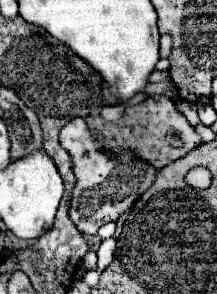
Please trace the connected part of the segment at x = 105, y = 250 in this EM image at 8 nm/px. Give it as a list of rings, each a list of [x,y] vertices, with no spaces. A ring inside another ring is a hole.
[[[114,237],[102,241],[102,245],[98,249],[98,271],[104,271],[112,263],[114,251],[116,251],[116,239]]]

